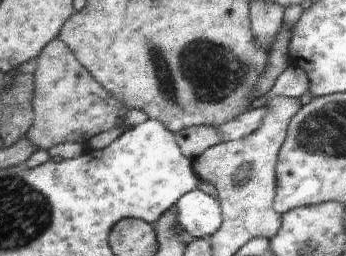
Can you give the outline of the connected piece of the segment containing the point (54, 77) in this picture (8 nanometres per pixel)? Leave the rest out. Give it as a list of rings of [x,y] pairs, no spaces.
[[[60,37],[49,43],[41,53],[35,75],[36,121],[27,137],[41,150],[50,151],[63,143],[83,143],[88,146],[97,134],[113,130],[121,124],[127,126],[128,116],[133,110],[110,93]]]

